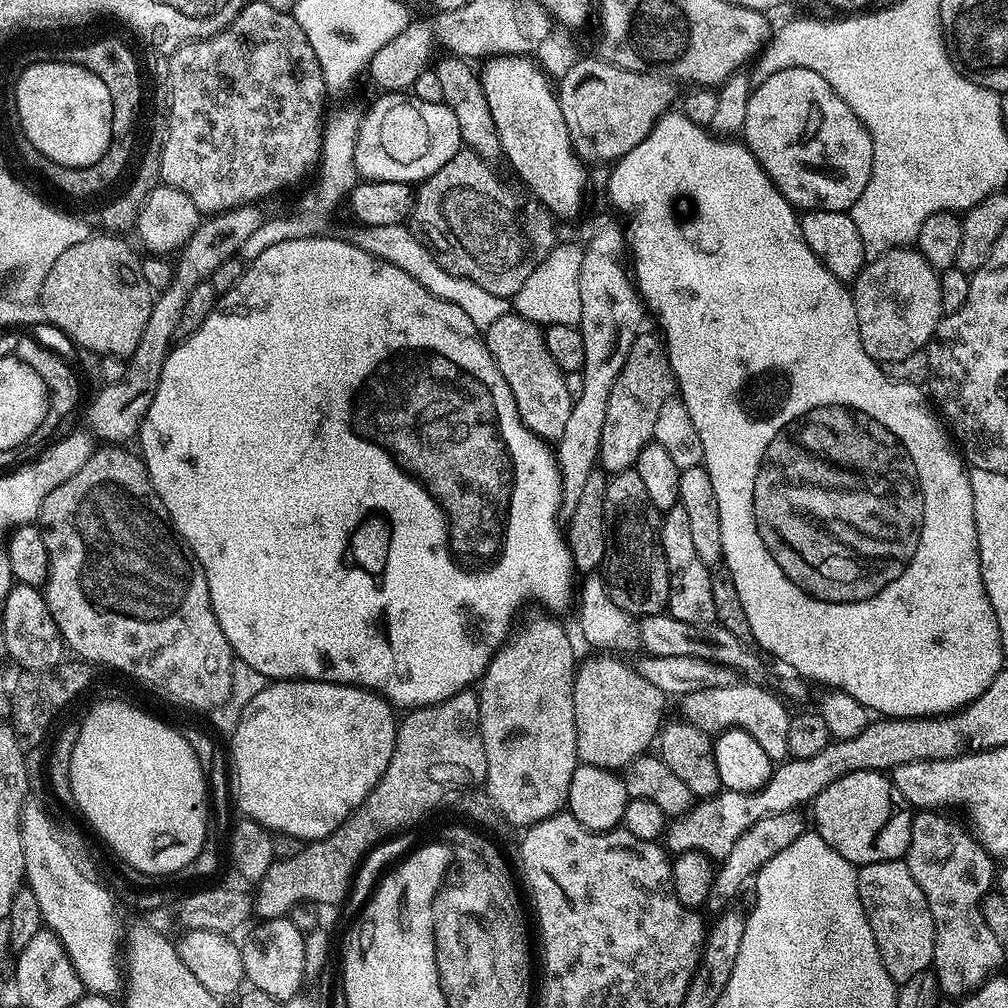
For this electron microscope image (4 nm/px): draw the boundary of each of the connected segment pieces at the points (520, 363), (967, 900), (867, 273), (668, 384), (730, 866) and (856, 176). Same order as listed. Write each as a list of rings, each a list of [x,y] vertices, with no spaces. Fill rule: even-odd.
[[[509,314],[486,330],[486,343],[502,378],[506,378],[506,386],[510,386],[510,394],[514,394],[516,409],[524,425],[544,442],[560,441],[562,430],[566,430],[566,422],[570,419],[574,398],[566,390],[565,372],[554,358],[550,358],[550,350],[546,350],[541,325]]]
[[[920,810],[913,815],[910,830],[912,841],[906,853],[906,863],[914,882],[918,882],[930,906],[934,926],[940,924],[940,936],[934,934],[934,954],[931,966],[939,991],[948,998],[963,998],[989,979],[995,973],[992,971],[1003,962],[1006,956],[1005,945],[996,948],[998,938],[994,938],[990,926],[986,926],[982,907],[985,896],[993,891],[994,881],[998,876],[998,864],[992,853],[984,848],[971,831],[968,833],[958,821],[943,815],[946,814],[940,810]]]
[[[912,246],[892,248],[882,253],[877,260],[868,260],[856,279],[851,281],[850,291],[854,310],[858,314],[862,346],[872,360],[884,366],[890,362],[898,362],[898,358],[907,358],[909,354],[925,351],[945,315],[942,310],[940,272],[932,268],[924,255]]]
[[[642,334],[630,346],[626,362],[622,362],[622,374],[614,378],[614,390],[610,390],[610,402],[606,405],[606,422],[602,426],[599,467],[605,473],[625,472],[635,465],[638,454],[647,444],[653,443],[654,426],[660,424],[658,410],[677,391],[676,379],[668,361],[668,352],[659,335]]]
[[[793,810],[783,814],[767,816],[752,826],[742,838],[738,838],[738,842],[734,844],[734,850],[730,850],[730,854],[726,854],[715,869],[706,905],[707,911],[712,911],[712,914],[723,912],[735,901],[732,899],[739,894],[740,887],[747,880],[749,883],[760,871],[760,868],[766,866],[766,862],[770,862],[770,858],[774,858],[774,854],[786,850],[786,846],[790,846],[790,842],[794,842],[804,833],[806,824],[804,824],[800,815],[799,811]]]
[[[776,72],[771,80],[755,85],[749,94],[742,136],[776,189],[797,210],[848,212],[854,202],[858,202],[862,190],[866,190],[866,182],[870,182],[874,146],[866,126],[858,123],[854,110],[850,110],[850,106],[846,106],[846,102],[834,94],[828,83],[813,72]]]

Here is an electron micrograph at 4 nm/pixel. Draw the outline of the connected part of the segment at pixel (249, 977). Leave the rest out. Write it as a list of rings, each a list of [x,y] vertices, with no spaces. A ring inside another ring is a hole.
[[[287,918],[266,920],[257,925],[239,945],[247,983],[265,994],[270,994],[270,998],[275,1000],[290,1000],[302,992],[306,980],[303,950],[305,933],[300,932],[298,926],[294,926],[294,922]]]

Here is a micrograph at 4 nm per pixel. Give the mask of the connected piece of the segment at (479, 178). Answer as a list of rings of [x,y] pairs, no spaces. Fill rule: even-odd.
[[[461,147],[454,158],[446,162],[446,166],[439,168],[415,189],[410,227],[413,234],[434,254],[442,270],[463,280],[478,282],[478,286],[482,286],[482,290],[490,290],[490,294],[512,298],[518,290],[522,290],[522,282],[526,282],[526,278],[534,274],[534,270],[547,258],[550,250],[556,247],[557,221],[535,198],[529,199],[529,204],[524,208],[524,217],[520,220],[520,200],[516,197],[515,190],[492,168],[495,167],[477,152]]]

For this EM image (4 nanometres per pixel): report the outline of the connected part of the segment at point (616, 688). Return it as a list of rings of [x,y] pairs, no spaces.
[[[592,654],[589,660],[581,659],[574,682],[574,726],[576,727],[576,755],[579,763],[593,764],[599,768],[623,770],[634,758],[645,755],[648,748],[657,743],[665,723],[664,703],[666,697],[658,686],[642,678],[639,667],[627,664],[627,659],[616,654]]]

